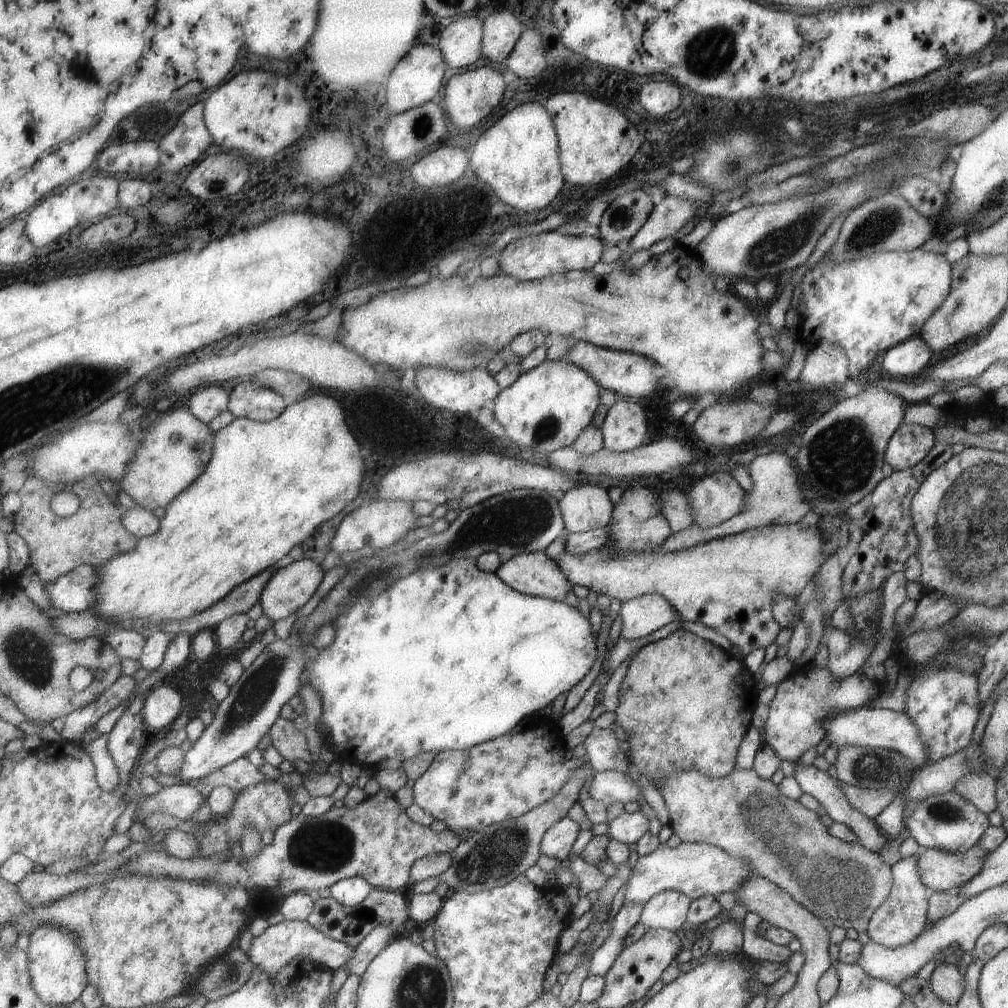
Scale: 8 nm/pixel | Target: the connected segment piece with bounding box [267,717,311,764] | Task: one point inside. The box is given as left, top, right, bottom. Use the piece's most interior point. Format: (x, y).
(290, 743)

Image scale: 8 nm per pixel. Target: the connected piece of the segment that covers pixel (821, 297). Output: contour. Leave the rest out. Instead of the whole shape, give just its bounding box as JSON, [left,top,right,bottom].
[792,247,951,382]

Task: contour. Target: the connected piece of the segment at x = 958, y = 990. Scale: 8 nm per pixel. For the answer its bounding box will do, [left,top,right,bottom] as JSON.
[927,956,964,1005]

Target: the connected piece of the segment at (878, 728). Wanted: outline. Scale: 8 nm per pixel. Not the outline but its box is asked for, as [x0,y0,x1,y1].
[821,707,927,768]

